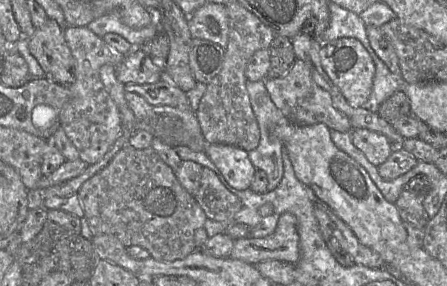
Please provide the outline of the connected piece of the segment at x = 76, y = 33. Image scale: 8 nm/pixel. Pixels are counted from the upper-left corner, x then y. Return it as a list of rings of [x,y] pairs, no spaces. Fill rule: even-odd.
[[[67,26],[65,28],[65,39],[76,60],[76,79],[68,86],[70,98],[61,112],[61,128],[78,150],[79,159],[91,166],[103,158],[122,132],[121,114],[101,81],[100,68],[105,64],[117,66],[125,55],[110,47],[102,37],[96,35],[87,26]]]

